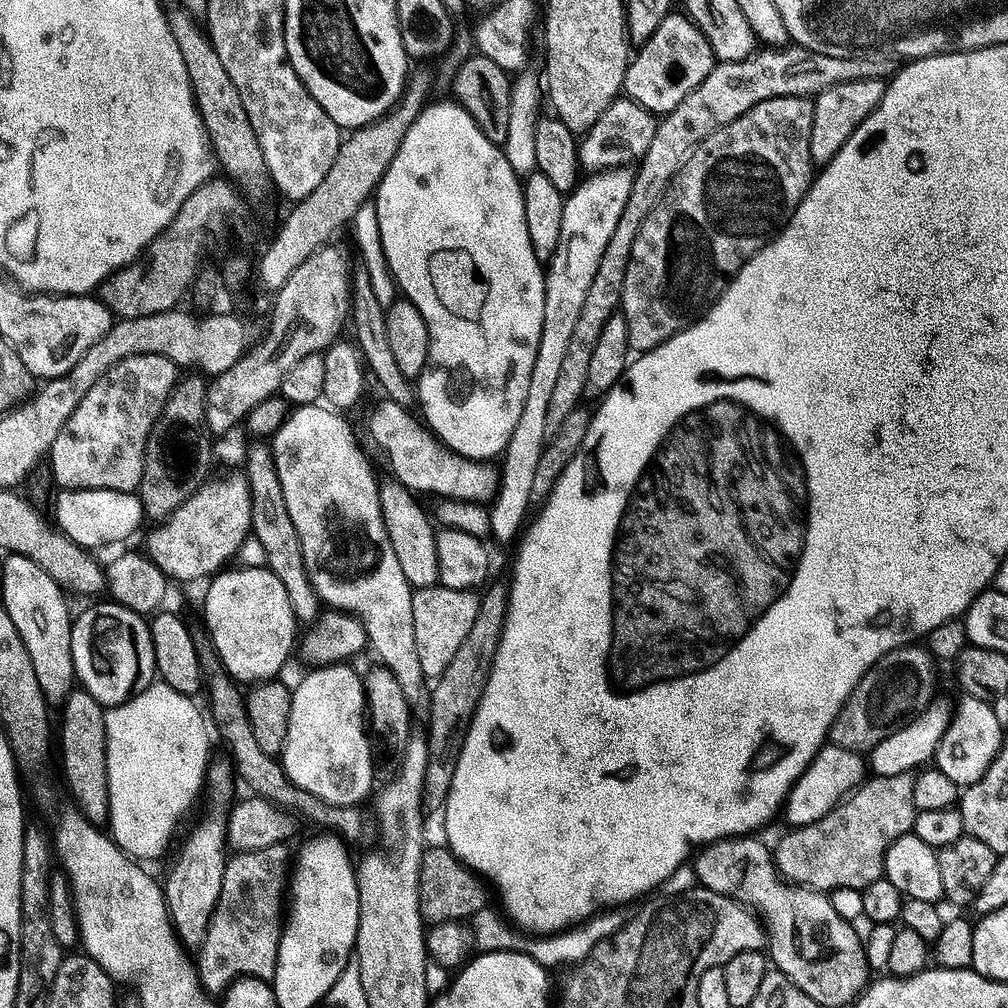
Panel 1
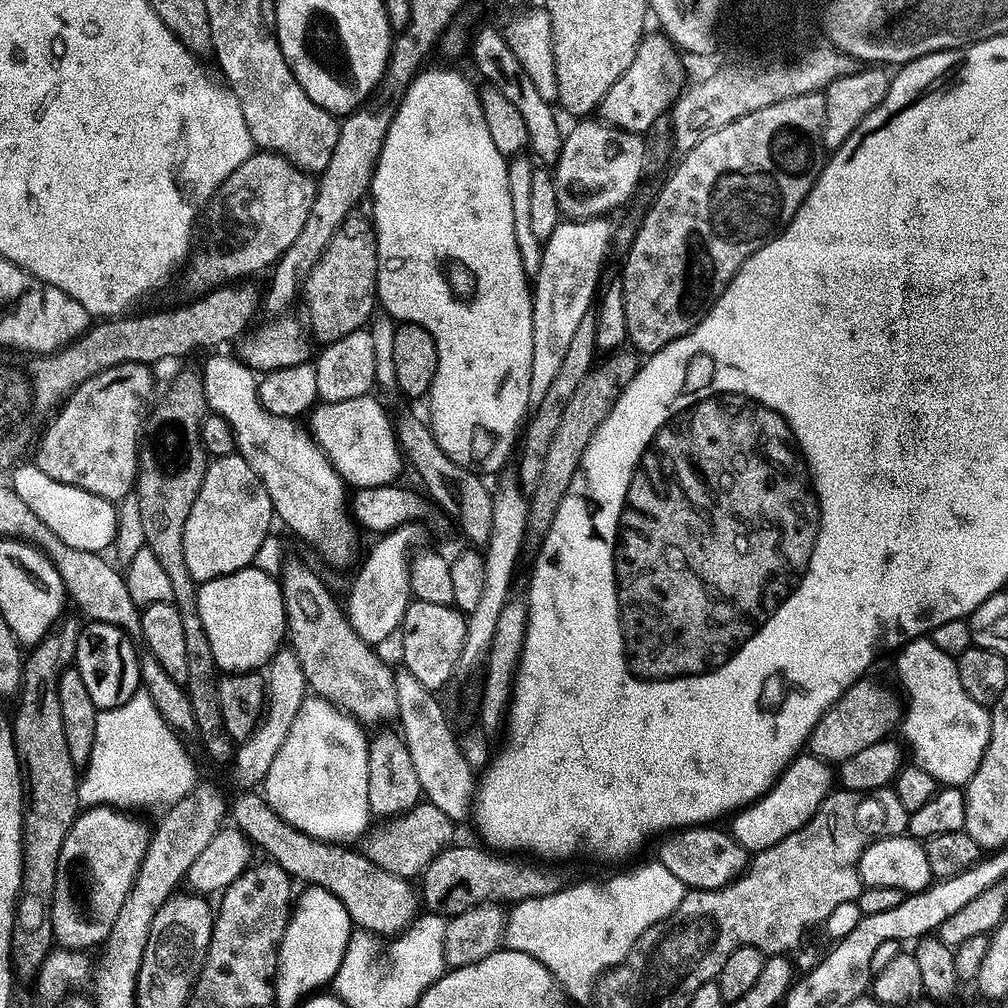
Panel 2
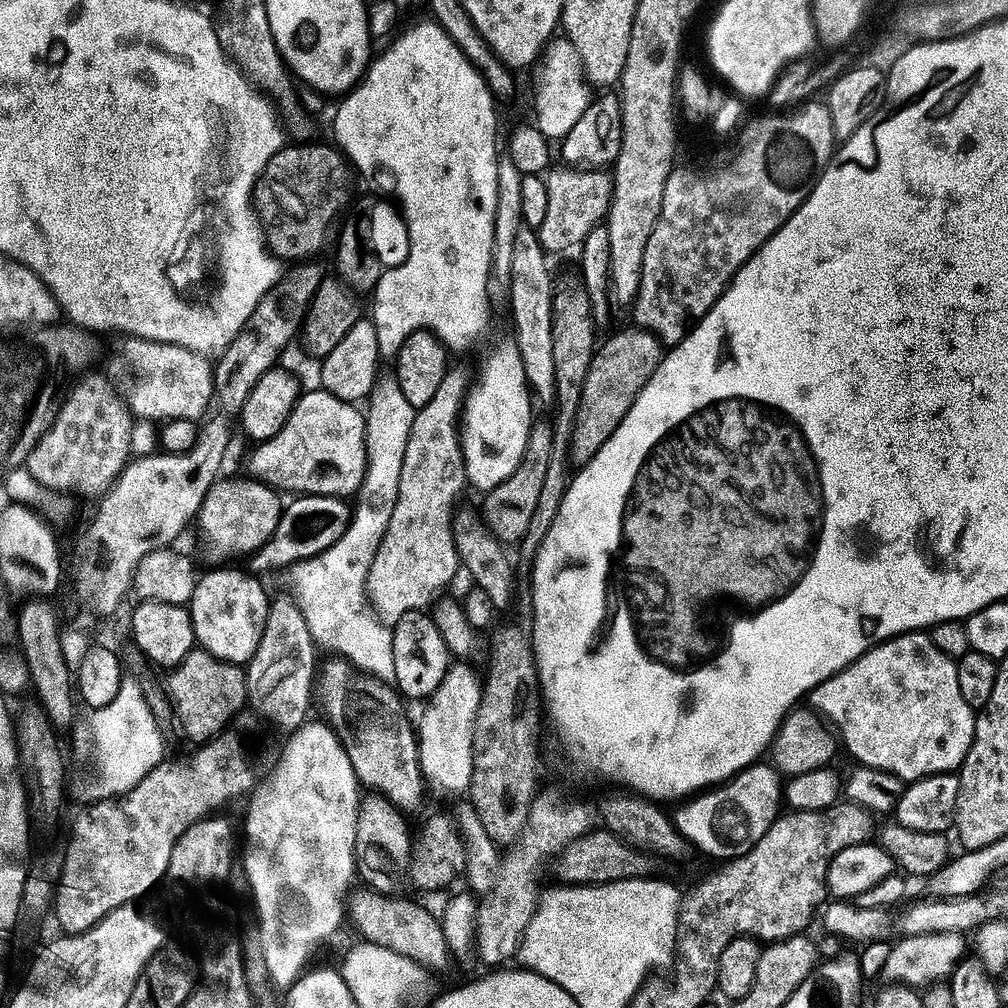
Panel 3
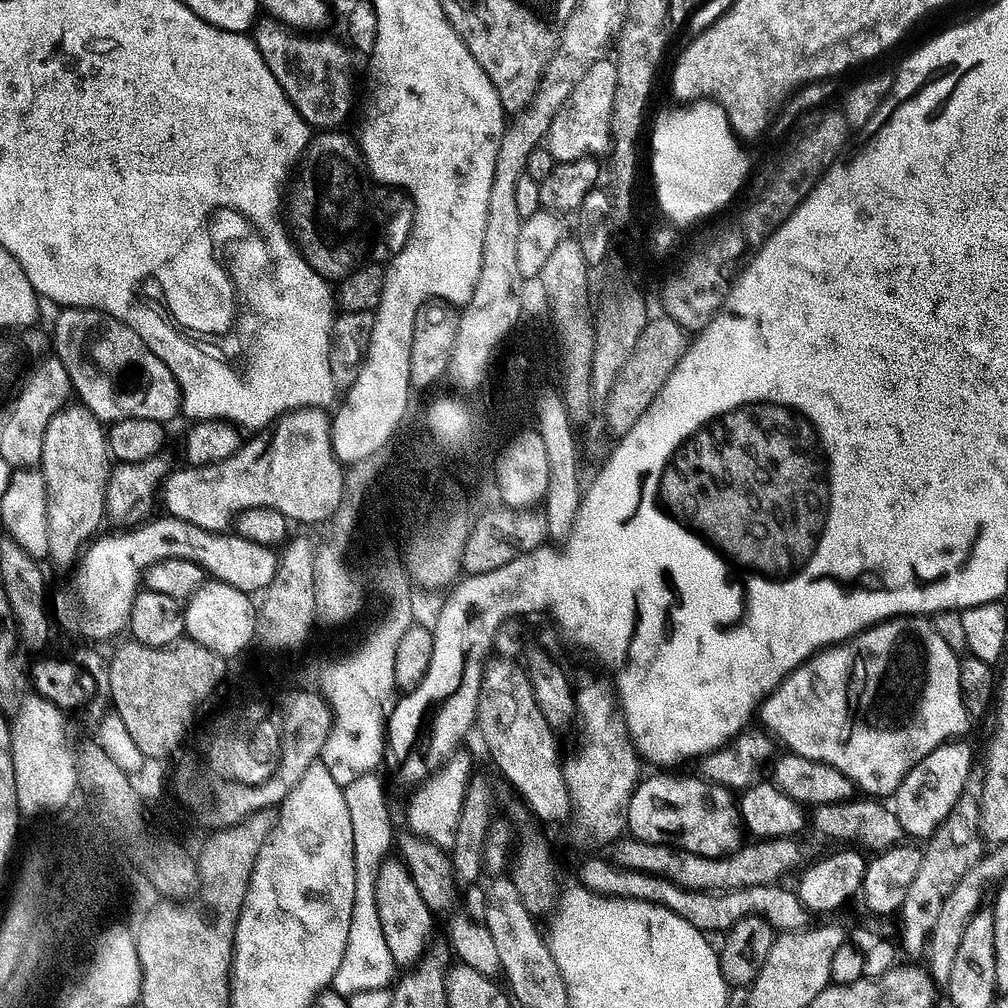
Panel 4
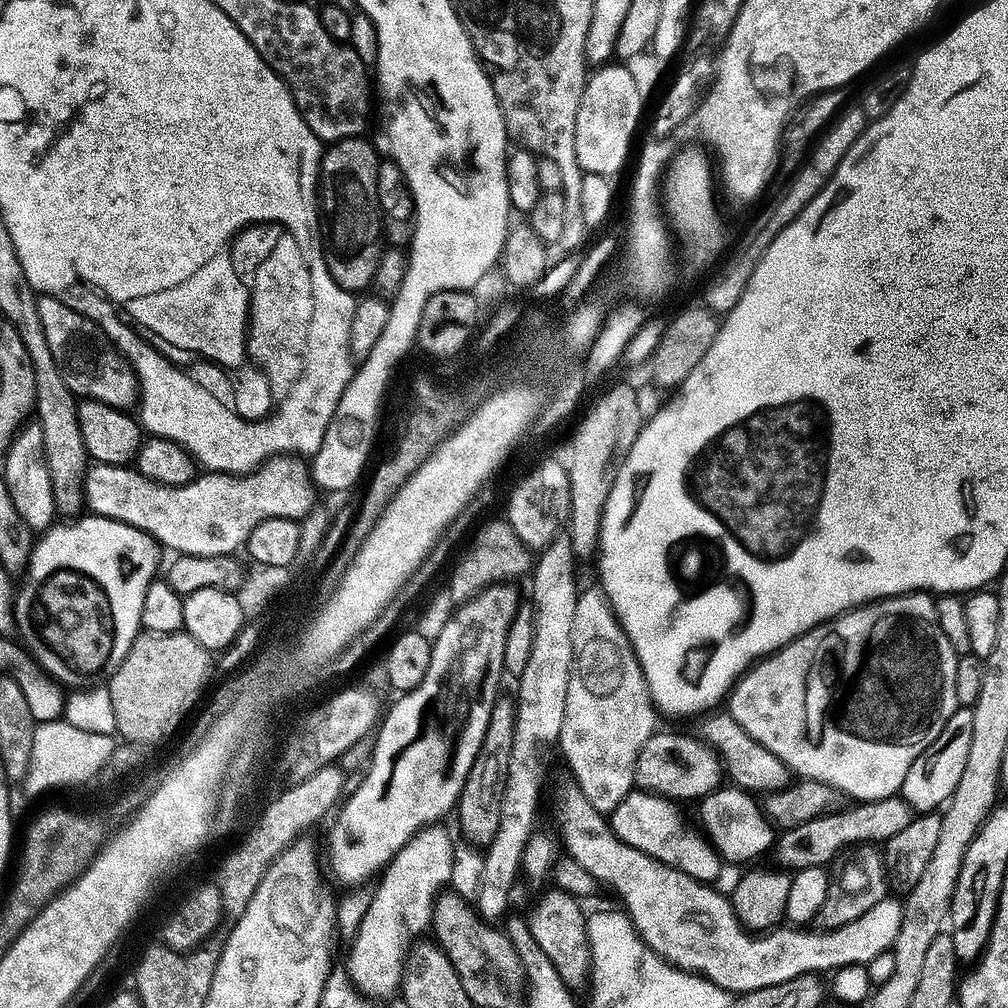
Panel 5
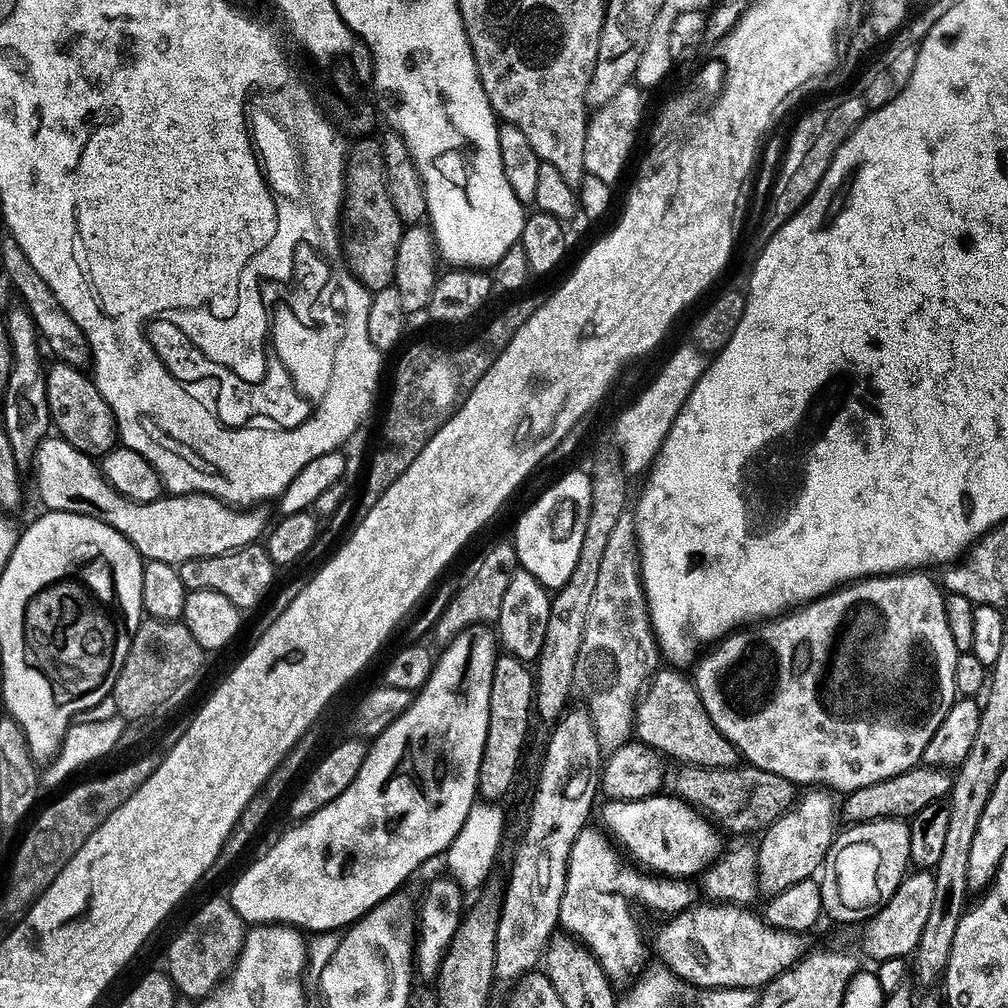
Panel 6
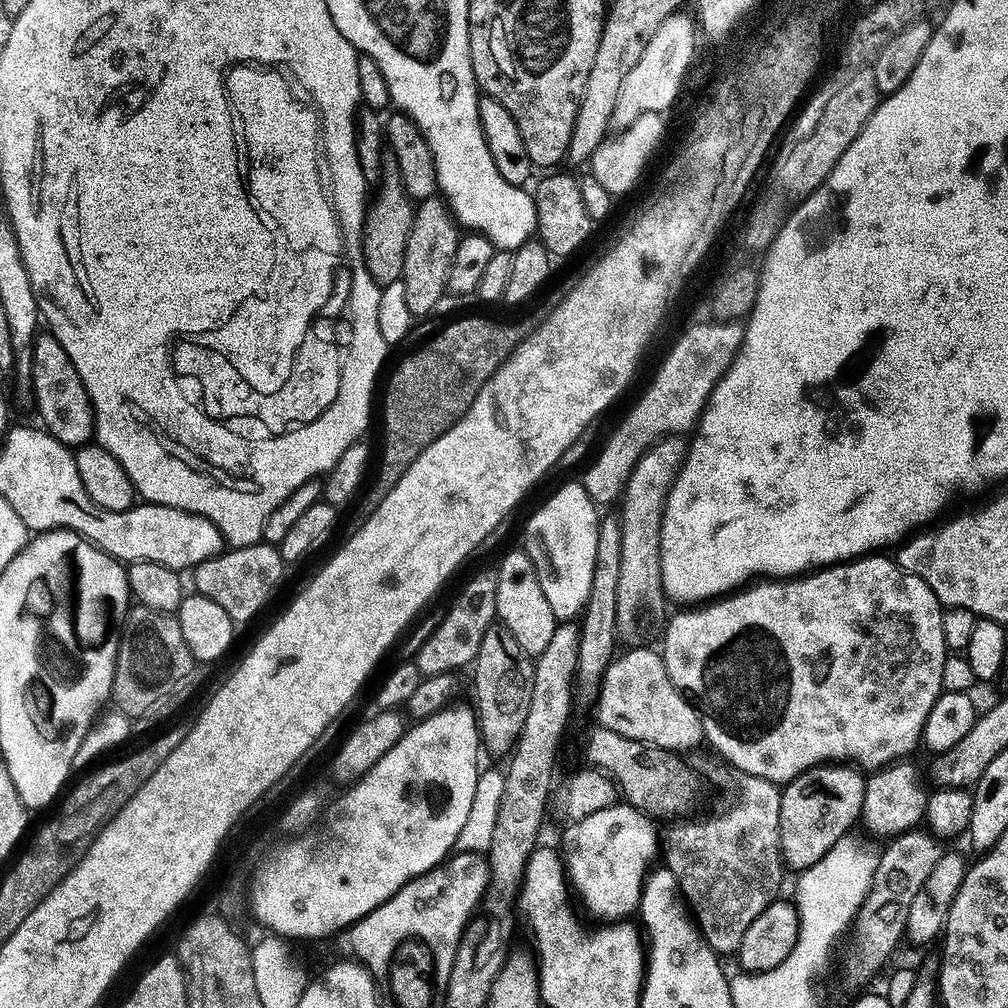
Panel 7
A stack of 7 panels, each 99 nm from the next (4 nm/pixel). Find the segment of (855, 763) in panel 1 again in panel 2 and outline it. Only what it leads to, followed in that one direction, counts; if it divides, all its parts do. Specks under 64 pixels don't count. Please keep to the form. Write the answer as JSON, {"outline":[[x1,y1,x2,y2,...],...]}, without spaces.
{"outline":[[801,754,793,760,791,766,781,774,768,795,748,805,747,808,735,813,731,821,730,835,749,854,759,854,778,846,790,834,802,830,818,814,824,799,834,791,834,772,829,765,817,756]]}

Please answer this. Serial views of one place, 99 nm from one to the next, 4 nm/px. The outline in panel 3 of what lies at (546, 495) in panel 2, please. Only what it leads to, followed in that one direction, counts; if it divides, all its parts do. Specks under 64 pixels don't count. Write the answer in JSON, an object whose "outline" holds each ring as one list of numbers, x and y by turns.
{"outline":[[635,326,629,328,614,335,605,345,603,343,592,360,568,449,568,457,575,467,588,465,617,432,665,358,665,347,652,332]]}

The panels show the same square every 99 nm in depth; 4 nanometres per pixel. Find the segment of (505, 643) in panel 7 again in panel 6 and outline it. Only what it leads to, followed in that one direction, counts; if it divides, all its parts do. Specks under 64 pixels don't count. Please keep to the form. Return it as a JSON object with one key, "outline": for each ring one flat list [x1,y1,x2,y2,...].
{"outline":[[504,654,494,666,494,682,490,690,490,730,486,734,486,750,482,754,479,795,485,801,500,802,516,784,520,763,524,760,524,747,528,744,528,731,534,720,537,677,529,665,518,658]]}

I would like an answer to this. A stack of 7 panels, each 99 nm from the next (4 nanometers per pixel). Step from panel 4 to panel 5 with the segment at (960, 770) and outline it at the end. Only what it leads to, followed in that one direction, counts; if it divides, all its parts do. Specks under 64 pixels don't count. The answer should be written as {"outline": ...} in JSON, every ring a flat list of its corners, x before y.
{"outline":[[960,707,954,718,946,722,946,730,938,734,938,742,926,749,922,758,910,766,910,774,906,774,902,799,910,805,913,813,936,814,951,801,952,795,958,790,958,782,962,782,962,774,966,774,970,746,974,746,974,714,972,709]]}

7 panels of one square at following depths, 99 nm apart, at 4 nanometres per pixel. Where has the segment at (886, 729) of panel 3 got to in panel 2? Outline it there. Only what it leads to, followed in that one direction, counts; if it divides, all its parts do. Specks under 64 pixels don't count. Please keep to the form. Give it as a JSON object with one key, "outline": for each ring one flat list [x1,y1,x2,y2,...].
{"outline":[[930,638,909,641,897,655,898,676,908,696,908,710,900,726,900,732,912,752,912,758,917,766,903,767,894,782,896,796,903,808,910,814,922,810,943,787,967,787,974,778,982,758,990,744,990,734,993,733,992,714,989,709,975,702,970,694,963,689,962,678,959,677,956,661,953,656,945,654,934,646]]}

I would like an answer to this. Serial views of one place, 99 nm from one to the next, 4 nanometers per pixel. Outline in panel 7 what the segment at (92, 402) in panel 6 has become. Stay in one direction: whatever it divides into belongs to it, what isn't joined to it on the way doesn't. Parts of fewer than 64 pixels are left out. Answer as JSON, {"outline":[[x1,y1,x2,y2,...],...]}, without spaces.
{"outline":[[50,332,41,333,36,338,32,389,34,404,37,404,38,412,43,422,41,422,41,425,56,441,62,442,63,445,73,450,79,450,85,445,93,443,96,430,96,415,94,413,91,398,89,394,87,394,83,380,80,378,80,374,78,374,74,362,70,360,70,356,68,356,66,350,62,348,62,344,60,344,57,338]]}

